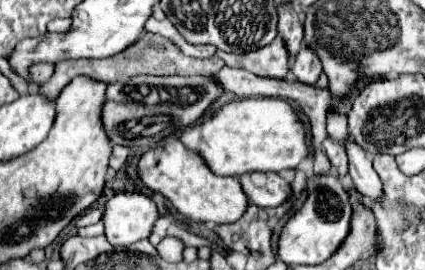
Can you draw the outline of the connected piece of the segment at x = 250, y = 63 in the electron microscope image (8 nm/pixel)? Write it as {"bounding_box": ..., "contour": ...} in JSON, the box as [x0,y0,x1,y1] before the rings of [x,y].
{"bounding_box":[219,35,289,79],"contour":[[[281,35],[275,37],[273,43],[265,45],[263,49],[251,53],[219,53],[221,59],[231,67],[247,69],[261,77],[279,77],[285,79],[289,75],[289,51],[285,49],[285,41]]]}

